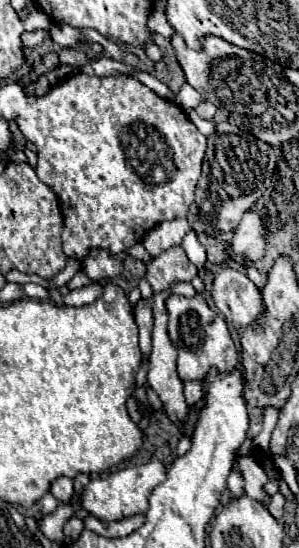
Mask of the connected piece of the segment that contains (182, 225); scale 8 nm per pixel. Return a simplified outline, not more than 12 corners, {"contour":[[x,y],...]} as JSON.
{"contour":[[185,218],[155,226],[143,246],[151,258],[179,246],[189,232]]}

